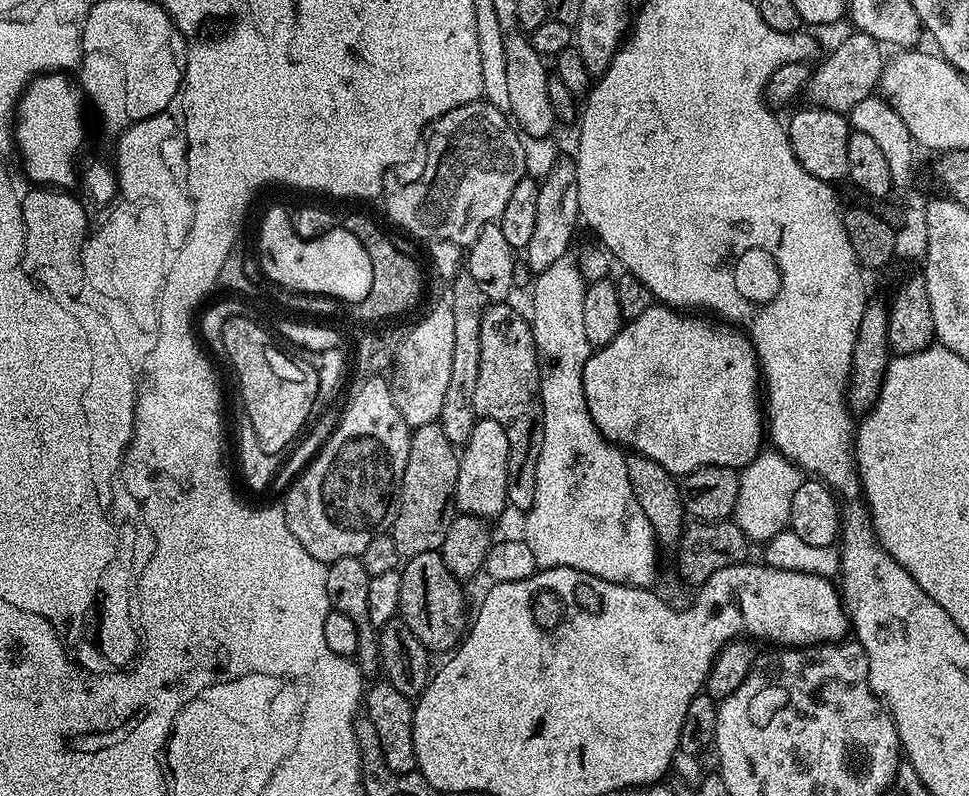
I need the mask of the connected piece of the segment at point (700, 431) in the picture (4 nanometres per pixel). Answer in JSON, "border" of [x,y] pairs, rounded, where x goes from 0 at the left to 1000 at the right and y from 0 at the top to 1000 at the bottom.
{"border":[[[680,379],[674,381],[672,387],[663,389],[658,399],[647,403],[640,418],[633,425],[625,435],[614,438],[607,448],[603,461],[602,485],[603,499],[609,525],[613,525],[613,535],[623,548],[624,553],[637,559],[653,558],[655,567],[659,572],[671,575],[679,580],[688,593],[692,593],[699,601],[711,598],[716,590],[725,588],[727,584],[749,585],[765,590],[786,567],[786,559],[791,553],[791,518],[786,511],[786,469],[784,457],[780,452],[780,441],[776,437],[776,428],[767,417],[747,405],[734,407],[731,402],[725,402],[722,394],[703,394],[697,387],[690,387]]]}

